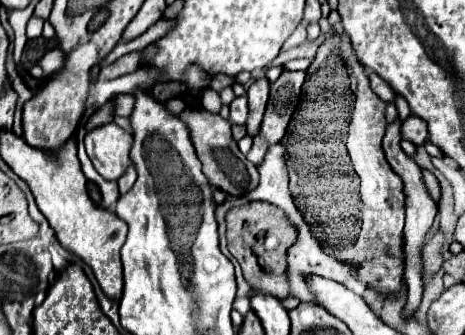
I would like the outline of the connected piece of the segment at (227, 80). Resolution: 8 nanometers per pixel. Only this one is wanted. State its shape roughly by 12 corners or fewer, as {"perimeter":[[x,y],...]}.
{"perimeter":[[220,73],[212,77],[210,87],[219,92],[232,86],[235,78]]}

